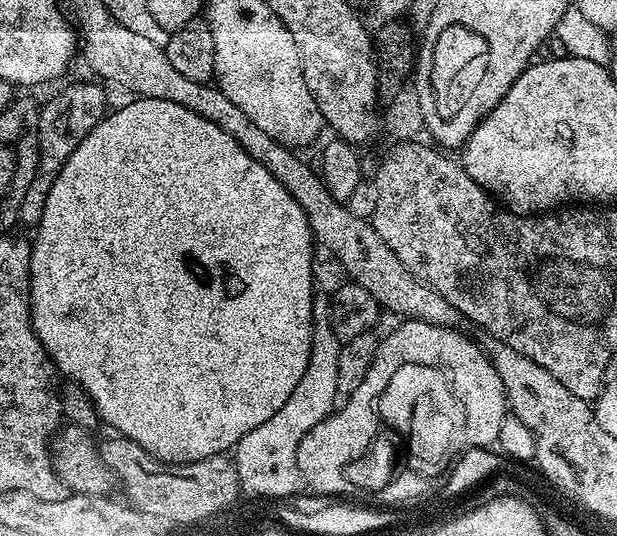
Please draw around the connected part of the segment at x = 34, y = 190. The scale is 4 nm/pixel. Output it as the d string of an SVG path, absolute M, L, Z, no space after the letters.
M79 81L76 85L67 85L56 97L51 97L47 102L42 102L39 111L39 166L37 175L33 175L33 183L29 183L22 190L19 203L19 220L25 226L38 226L41 215L45 215L45 199L49 199L49 191L53 183L65 167L69 155L77 151L81 139L97 127L97 123L108 112L107 93L102 89L102 84L91 81Z

